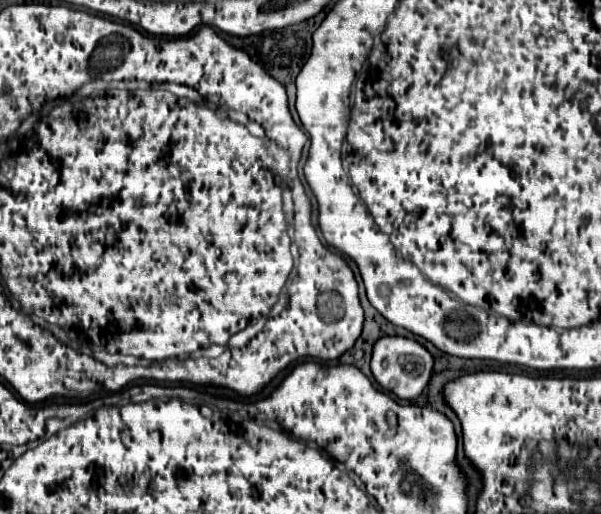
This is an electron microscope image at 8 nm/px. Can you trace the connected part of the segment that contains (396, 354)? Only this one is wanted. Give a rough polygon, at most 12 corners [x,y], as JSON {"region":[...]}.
{"region":[[411,338],[374,344],[370,369],[387,392],[413,400],[433,372]]}

